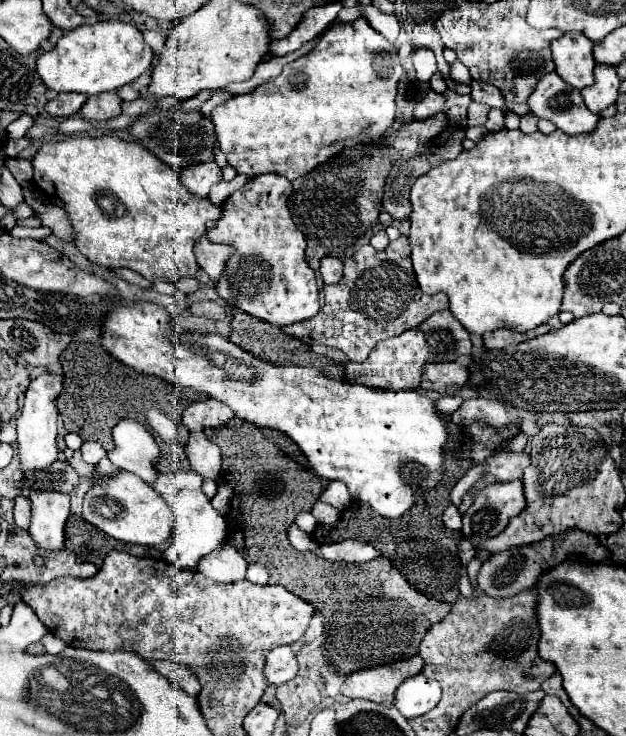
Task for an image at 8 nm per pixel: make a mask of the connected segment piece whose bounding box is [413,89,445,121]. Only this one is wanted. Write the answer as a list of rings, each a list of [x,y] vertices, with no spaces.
[[[433,89],[427,91],[425,99],[421,99],[417,105],[415,105],[415,111],[413,111],[413,117],[417,121],[423,121],[427,119],[429,115],[437,113],[437,111],[443,111],[443,103],[445,103],[445,97]]]

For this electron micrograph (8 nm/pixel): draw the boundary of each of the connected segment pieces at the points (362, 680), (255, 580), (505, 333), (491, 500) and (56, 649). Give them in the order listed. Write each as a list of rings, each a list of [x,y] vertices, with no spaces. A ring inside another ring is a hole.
[[[419,655],[389,665],[359,669],[345,677],[341,693],[345,697],[361,697],[379,705],[391,705],[395,689],[405,679],[421,673],[421,669],[423,669],[423,659]]]
[[[259,563],[249,565],[247,581],[251,581],[253,585],[267,585],[267,569],[263,565],[259,565]]]
[[[497,329],[493,333],[483,335],[485,347],[489,347],[489,349],[503,349],[509,343],[521,343],[525,339],[529,339],[529,333],[515,333],[515,331],[509,331],[509,329]]]
[[[515,479],[515,481],[507,481],[507,483],[493,483],[487,485],[473,501],[473,505],[465,511],[463,515],[463,527],[461,533],[473,541],[473,545],[477,547],[481,541],[491,539],[495,535],[499,535],[511,517],[519,515],[527,505],[525,499],[525,491],[523,491],[523,479]]]
[[[53,633],[45,635],[43,645],[45,645],[47,653],[51,653],[51,655],[59,655],[59,653],[63,653],[63,651],[65,651],[65,647],[67,647],[67,645],[65,645],[65,643],[63,643],[59,637],[55,637]]]

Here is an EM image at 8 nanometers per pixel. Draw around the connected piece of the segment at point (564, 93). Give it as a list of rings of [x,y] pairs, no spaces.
[[[557,71],[547,73],[539,79],[533,95],[527,99],[527,105],[531,107],[533,115],[537,115],[539,119],[553,121],[557,125],[557,129],[561,129],[567,135],[591,135],[597,131],[597,123],[601,119],[601,115],[587,109],[583,97],[581,97],[581,91],[573,89],[567,81],[563,81]]]

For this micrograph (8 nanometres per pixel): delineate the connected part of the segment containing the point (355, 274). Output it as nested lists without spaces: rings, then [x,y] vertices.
[[[401,235],[397,241],[391,241],[387,249],[375,251],[371,245],[363,245],[353,257],[345,259],[345,269],[343,269],[343,279],[333,285],[325,285],[325,307],[309,321],[301,321],[295,325],[285,325],[283,331],[291,337],[301,339],[307,345],[313,343],[323,343],[335,349],[341,349],[351,361],[365,361],[367,353],[383,339],[395,337],[403,333],[405,329],[411,329],[419,323],[423,323],[431,313],[445,309],[447,307],[447,297],[443,293],[437,295],[425,295],[419,289],[419,283],[415,281],[415,271],[411,265],[409,257],[409,239],[407,235]]]

